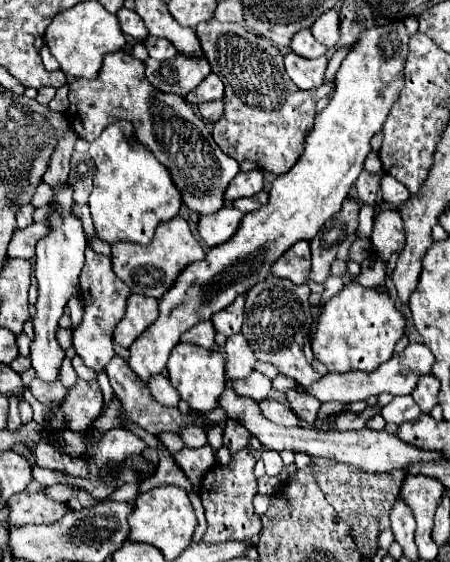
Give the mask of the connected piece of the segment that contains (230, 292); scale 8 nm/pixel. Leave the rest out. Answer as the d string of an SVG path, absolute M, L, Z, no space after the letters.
M404 23L372 27L358 35L338 67L330 103L316 115L314 129L304 141L304 153L288 173L272 183L268 203L244 215L232 239L212 247L202 261L190 263L168 293L158 299L158 319L130 347L128 365L144 383L150 375L166 369L170 351L178 345L184 331L228 307L248 287L264 279L284 251L300 239L310 241L340 211L350 187L362 173L364 159L370 153L370 139L382 129L394 101L404 89L408 39Z

